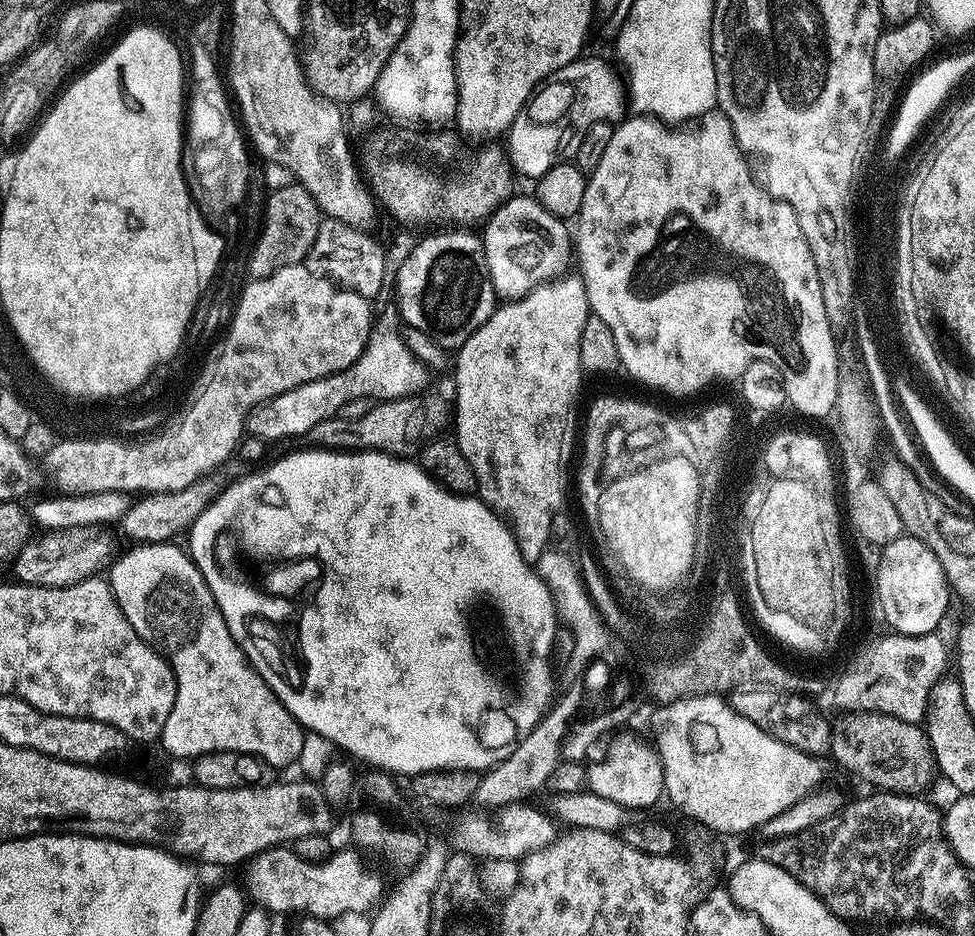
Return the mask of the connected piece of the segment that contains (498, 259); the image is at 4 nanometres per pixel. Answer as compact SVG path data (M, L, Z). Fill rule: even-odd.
M513 195L511 200L492 213L483 225L484 232L482 231L490 282L494 286L497 297L505 301L519 300L521 296L532 292L540 284L546 284L565 275L569 271L568 263L573 263L574 260L574 236L569 225L554 214L550 214L550 210L543 208L539 200L531 195L528 195L529 197L520 195Z

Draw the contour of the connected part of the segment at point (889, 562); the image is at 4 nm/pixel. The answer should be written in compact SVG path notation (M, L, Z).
M902 534L894 538L894 542L883 545L880 565L876 568L876 596L875 599L886 610L888 628L895 630L901 636L925 636L927 632L936 632L948 612L948 596L950 589L948 579L942 570L942 562L934 558L930 546L926 542L918 542L918 538Z

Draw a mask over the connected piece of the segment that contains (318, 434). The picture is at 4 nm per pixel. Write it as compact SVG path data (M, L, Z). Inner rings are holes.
M413 394L397 400L381 400L373 403L372 409L357 420L343 420L338 415L323 420L310 430L306 437L320 450L333 452L384 452L397 458L412 458L431 440L437 439L444 427L450 424L450 404L428 394Z

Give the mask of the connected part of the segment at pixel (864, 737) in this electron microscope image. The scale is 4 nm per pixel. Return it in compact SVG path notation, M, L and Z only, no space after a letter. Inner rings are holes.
M845 712L839 717L840 721L835 721L832 724L832 751L830 753L831 759L836 759L842 767L848 772L853 772L856 776L861 776L868 784L873 784L872 788L876 790L883 790L885 792L893 793L907 793L920 794L924 787L932 780L932 775L935 777L938 772L936 764L936 755L932 752L932 746L928 741L928 733L920 724L911 724L910 722L902 722L893 716L887 716L881 712Z

